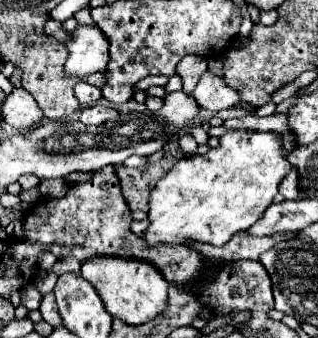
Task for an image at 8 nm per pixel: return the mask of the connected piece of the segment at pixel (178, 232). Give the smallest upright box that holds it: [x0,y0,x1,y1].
[141,129,291,247]

